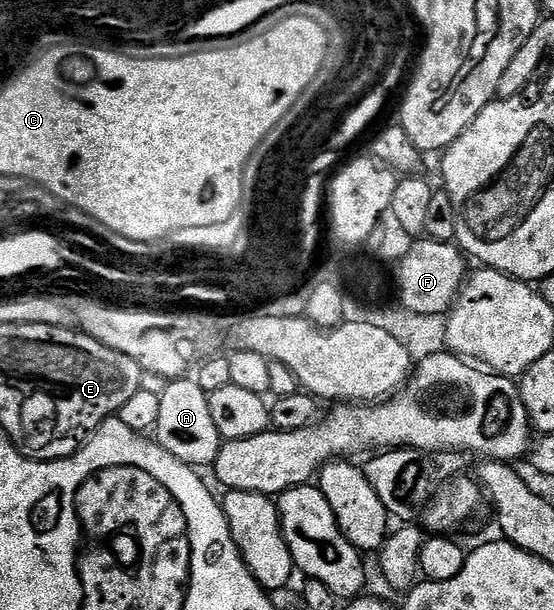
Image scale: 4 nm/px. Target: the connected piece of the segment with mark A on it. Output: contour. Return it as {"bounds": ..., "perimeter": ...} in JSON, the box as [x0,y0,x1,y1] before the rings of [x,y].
{"bounds":[154,378,222,466],"perimeter":[[[194,378],[173,379],[166,386],[166,390],[160,395],[162,410],[158,410],[158,422],[154,429],[154,439],[157,444],[164,447],[174,458],[178,458],[184,464],[201,466],[200,464],[215,465],[216,455],[220,452],[222,443],[218,434],[218,426],[214,426],[214,417],[210,414],[210,402],[208,393],[202,390],[202,386]]]}

